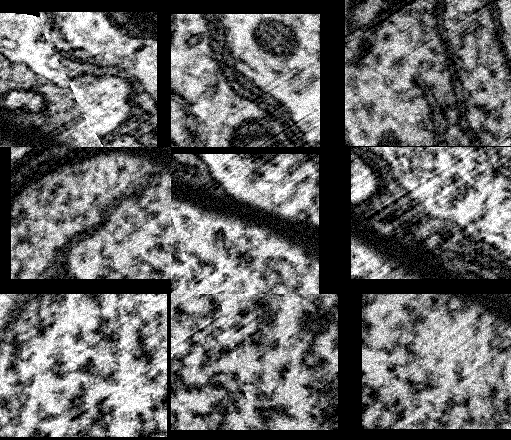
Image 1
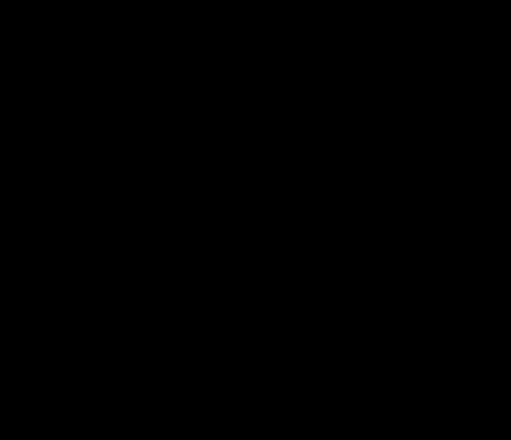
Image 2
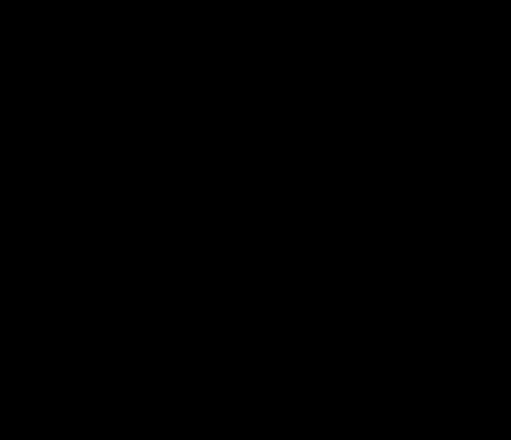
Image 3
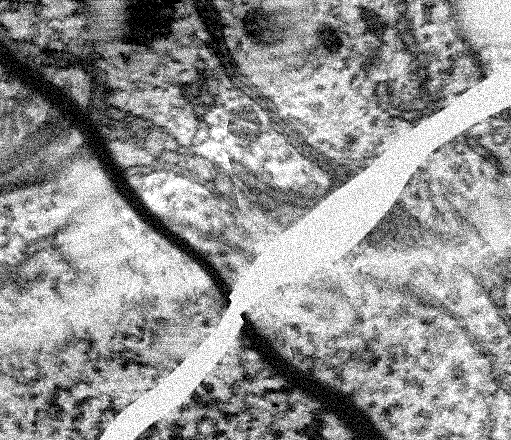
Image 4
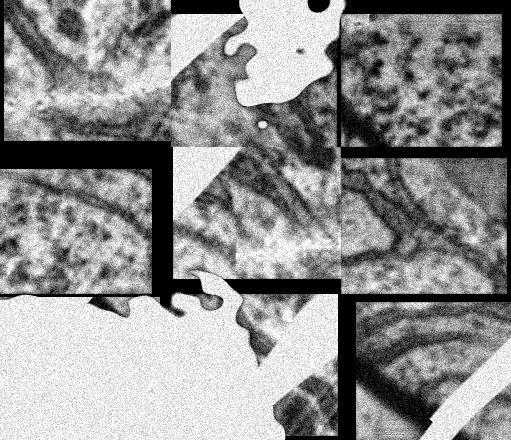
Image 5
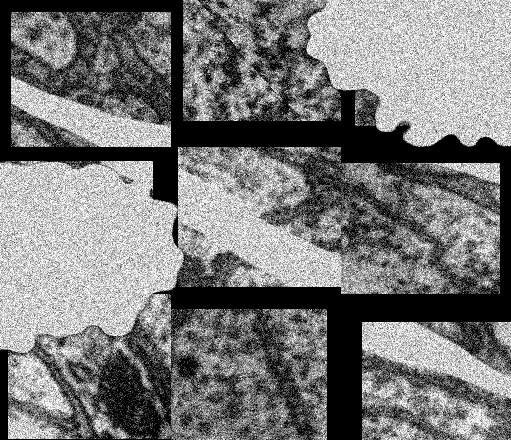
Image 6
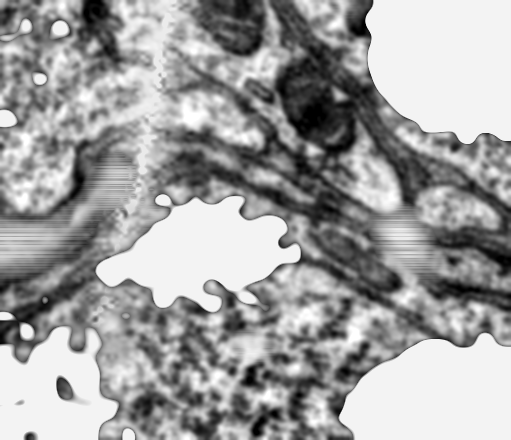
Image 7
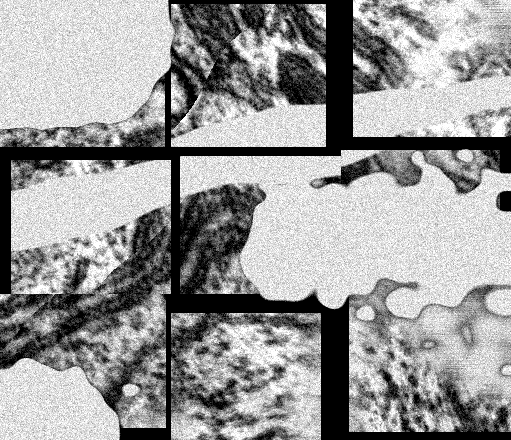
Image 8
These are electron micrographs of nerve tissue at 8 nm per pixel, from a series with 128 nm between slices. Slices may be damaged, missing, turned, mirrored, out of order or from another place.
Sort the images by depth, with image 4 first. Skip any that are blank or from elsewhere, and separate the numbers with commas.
4, 1, 5, 6, 7, 8

